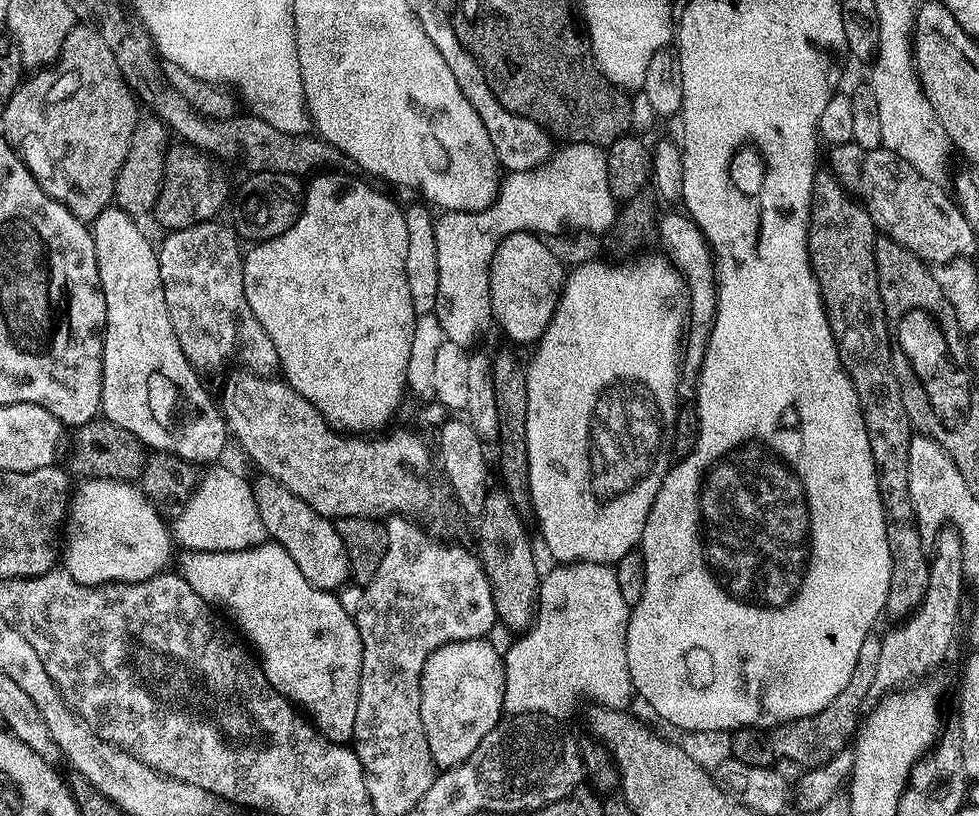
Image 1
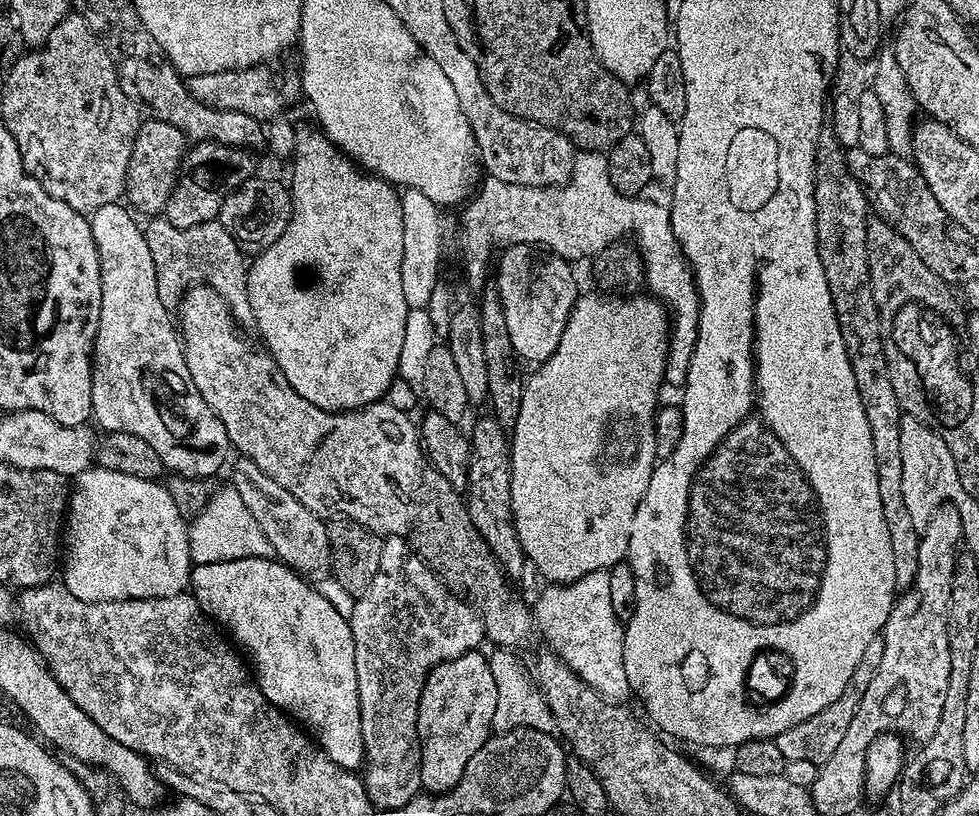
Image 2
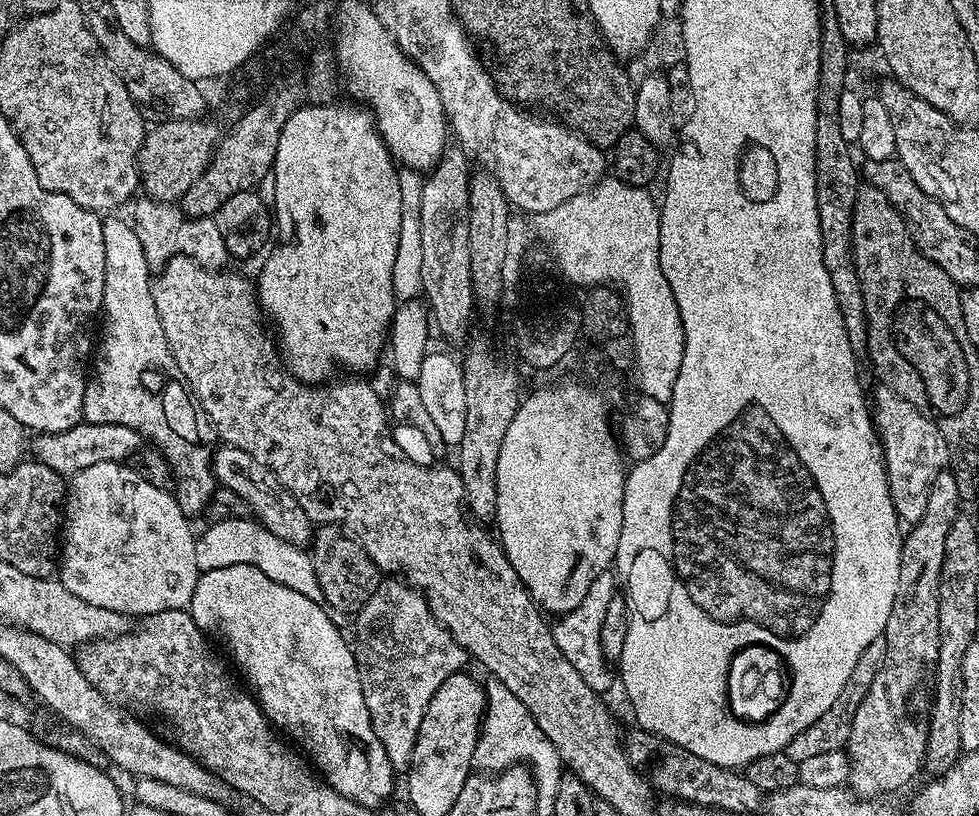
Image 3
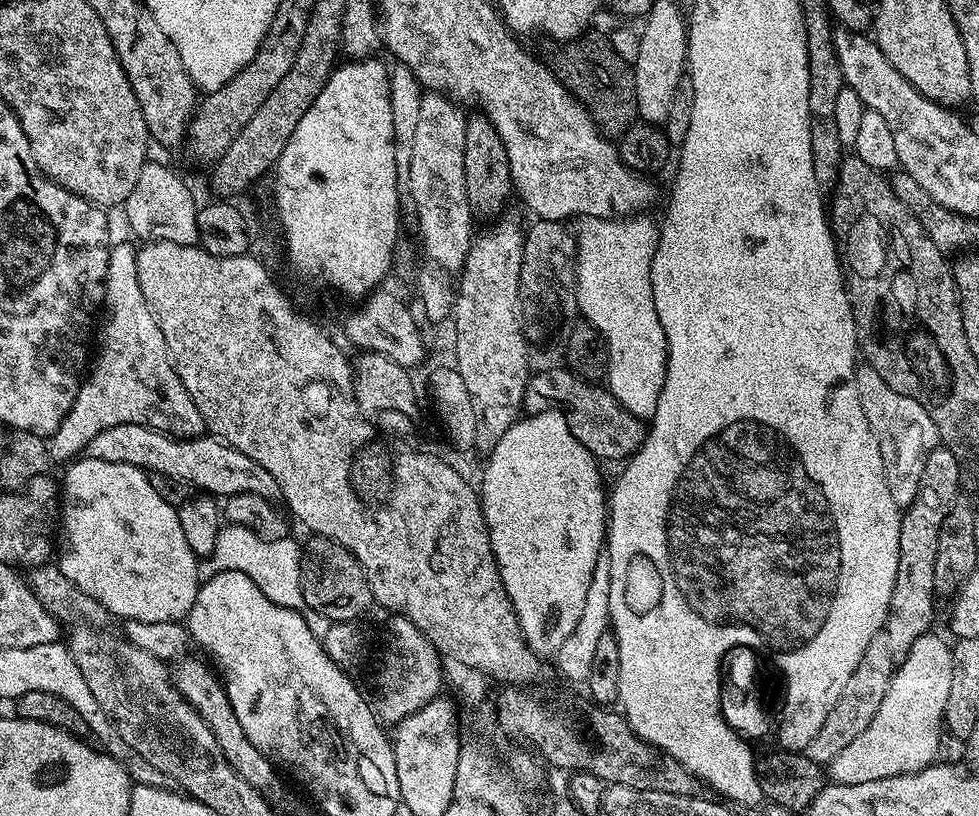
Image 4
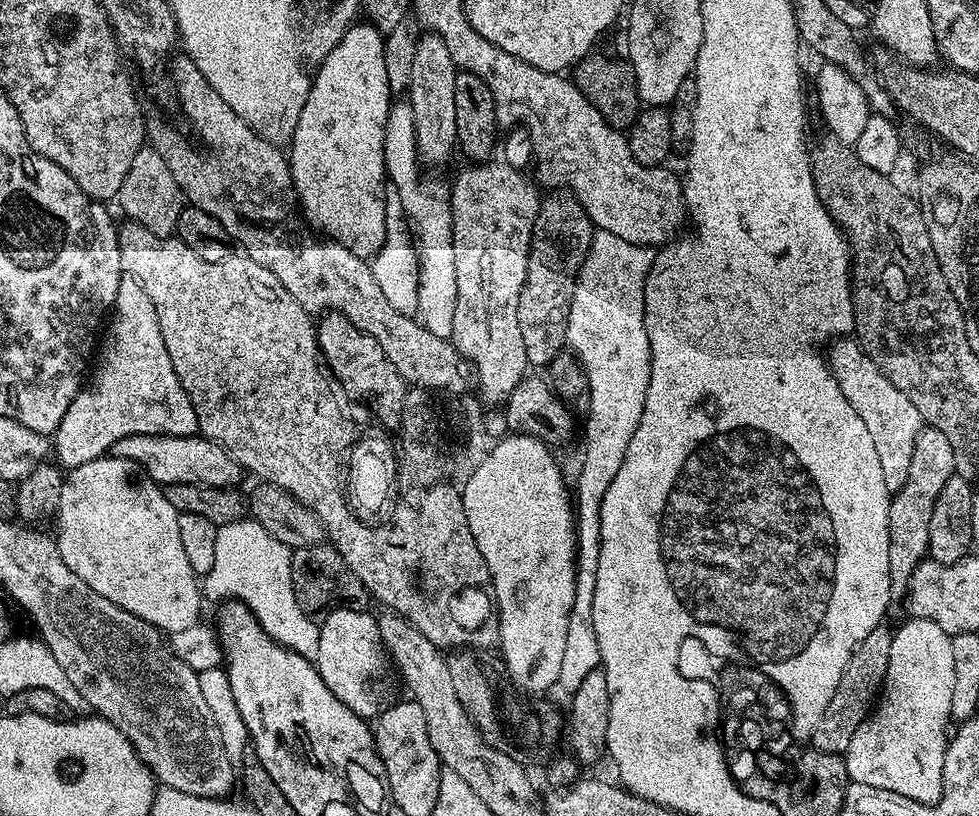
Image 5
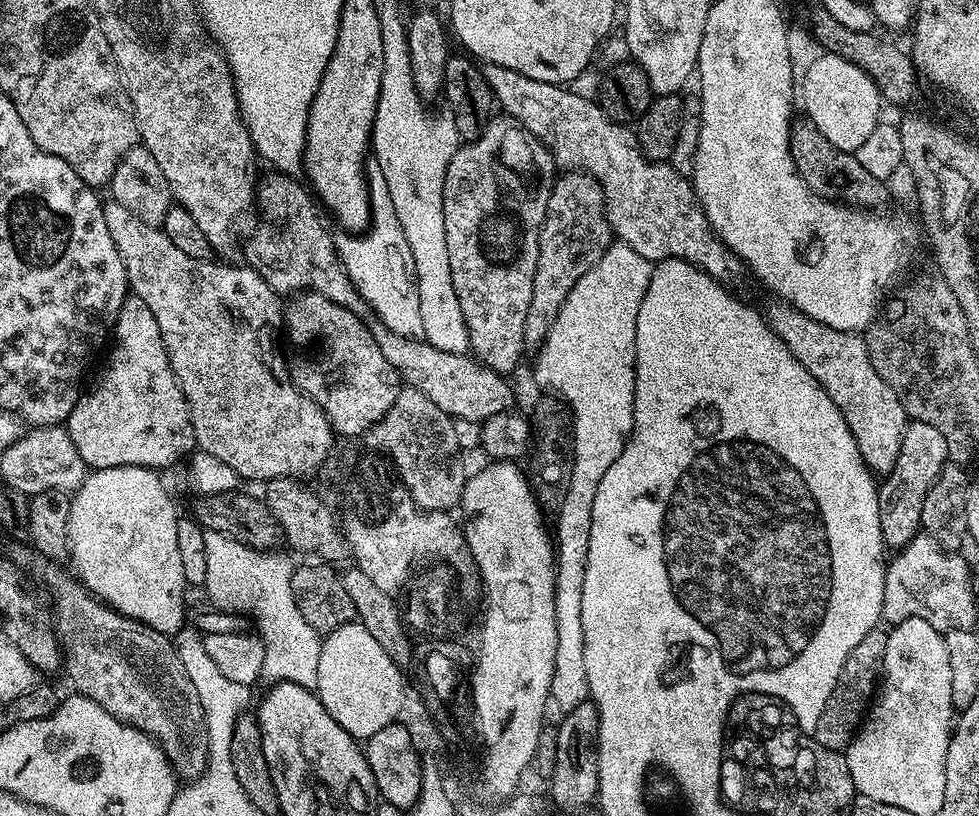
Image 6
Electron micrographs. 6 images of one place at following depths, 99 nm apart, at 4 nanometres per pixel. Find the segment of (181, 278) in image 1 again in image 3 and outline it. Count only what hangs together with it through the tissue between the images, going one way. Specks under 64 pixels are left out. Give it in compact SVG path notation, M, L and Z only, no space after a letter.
M140 198L135 201L135 204L134 227L138 234L138 242L142 242L142 251L146 253L149 269L159 270L164 267L167 260L175 256L189 256L191 260L197 260L204 268L217 270L227 265L224 263L229 263L226 242L218 230L215 219L187 216L176 204L167 204L161 200Z

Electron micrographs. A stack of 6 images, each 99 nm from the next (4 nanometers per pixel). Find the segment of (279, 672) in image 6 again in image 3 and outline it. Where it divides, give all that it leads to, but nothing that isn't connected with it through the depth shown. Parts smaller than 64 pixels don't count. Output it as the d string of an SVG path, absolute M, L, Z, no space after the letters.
M252 518L223 520L217 524L208 524L205 529L204 533L199 533L196 542L196 561L201 572L218 570L222 566L249 564L262 570L266 578L274 578L274 582L282 586L290 586L298 590L298 594L306 594L306 598L311 600L323 601L322 586L318 586L311 555L304 548L282 542L282 538L274 538L270 530L259 527Z

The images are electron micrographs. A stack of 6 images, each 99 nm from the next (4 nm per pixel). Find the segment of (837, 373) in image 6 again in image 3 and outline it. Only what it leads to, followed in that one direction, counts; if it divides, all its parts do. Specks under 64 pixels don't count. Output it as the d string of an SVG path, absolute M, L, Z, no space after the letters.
M883 386L877 389L876 404L874 400L874 423L880 438L880 447L884 450L884 468L888 471L890 498L901 521L911 526L918 523L922 514L926 514L926 498L930 494L934 478L938 478L938 474L949 467L948 447L936 423L929 416L924 416L922 410L918 410L918 406L906 402L906 398L894 394L894 390Z

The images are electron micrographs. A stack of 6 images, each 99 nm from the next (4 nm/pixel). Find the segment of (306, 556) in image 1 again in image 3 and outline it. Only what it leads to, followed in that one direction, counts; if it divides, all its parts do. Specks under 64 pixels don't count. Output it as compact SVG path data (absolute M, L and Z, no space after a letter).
M231 446L217 447L212 458L212 472L216 475L216 483L221 488L234 490L248 503L251 515L258 521L259 527L270 530L274 538L282 538L282 542L290 542L294 546L304 548L311 545L314 535L312 520L298 506L298 498L282 486L282 482L258 458L254 458L246 450L238 450Z

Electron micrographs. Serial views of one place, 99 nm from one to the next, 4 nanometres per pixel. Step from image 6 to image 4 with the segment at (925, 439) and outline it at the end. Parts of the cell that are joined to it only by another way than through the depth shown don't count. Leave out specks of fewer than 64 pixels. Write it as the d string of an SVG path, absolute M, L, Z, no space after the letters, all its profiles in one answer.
M937 446L922 466L922 478L918 482L918 494L910 506L903 509L898 534L898 574L894 578L894 590L890 594L890 606L886 631L890 642L897 649L907 650L919 636L929 635L932 624L932 596L936 592L934 566L938 554L940 527L961 495L958 458L950 450Z

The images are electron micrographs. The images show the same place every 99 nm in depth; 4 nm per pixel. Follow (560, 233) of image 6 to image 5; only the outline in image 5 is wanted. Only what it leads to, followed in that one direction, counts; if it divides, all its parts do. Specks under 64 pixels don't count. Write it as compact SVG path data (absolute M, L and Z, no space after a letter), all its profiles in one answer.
M552 194L552 196L543 201L538 210L538 218L534 218L534 230L530 238L530 254L528 255L528 265L526 266L526 282L522 286L522 294L518 294L518 326L522 329L522 342L526 346L526 358L529 365L536 370L547 369L548 364L556 356L561 355L566 348L566 326L568 325L568 315L570 314L570 302L574 298L574 286L576 285L577 278L580 277L580 268L584 265L586 254L592 245L592 234L594 225L590 217L586 214L586 210L582 210L582 206L576 201L575 196L571 194Z

